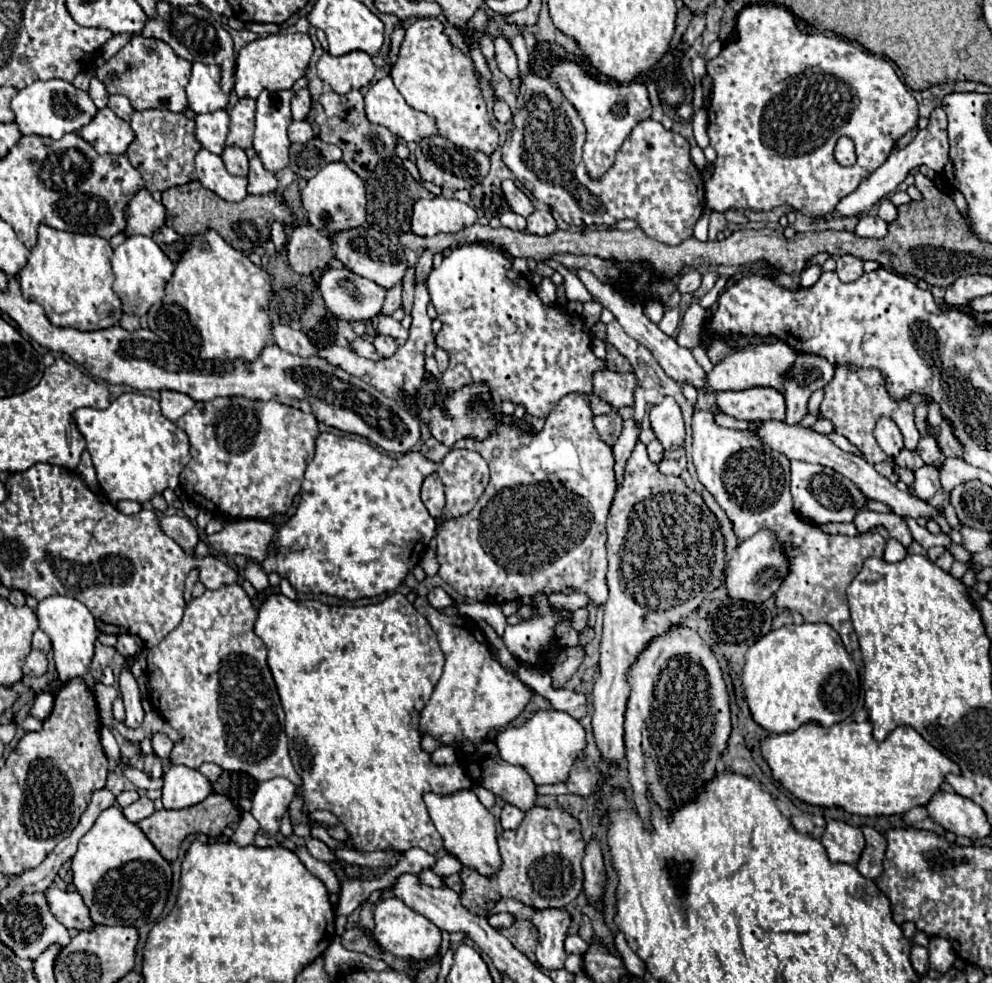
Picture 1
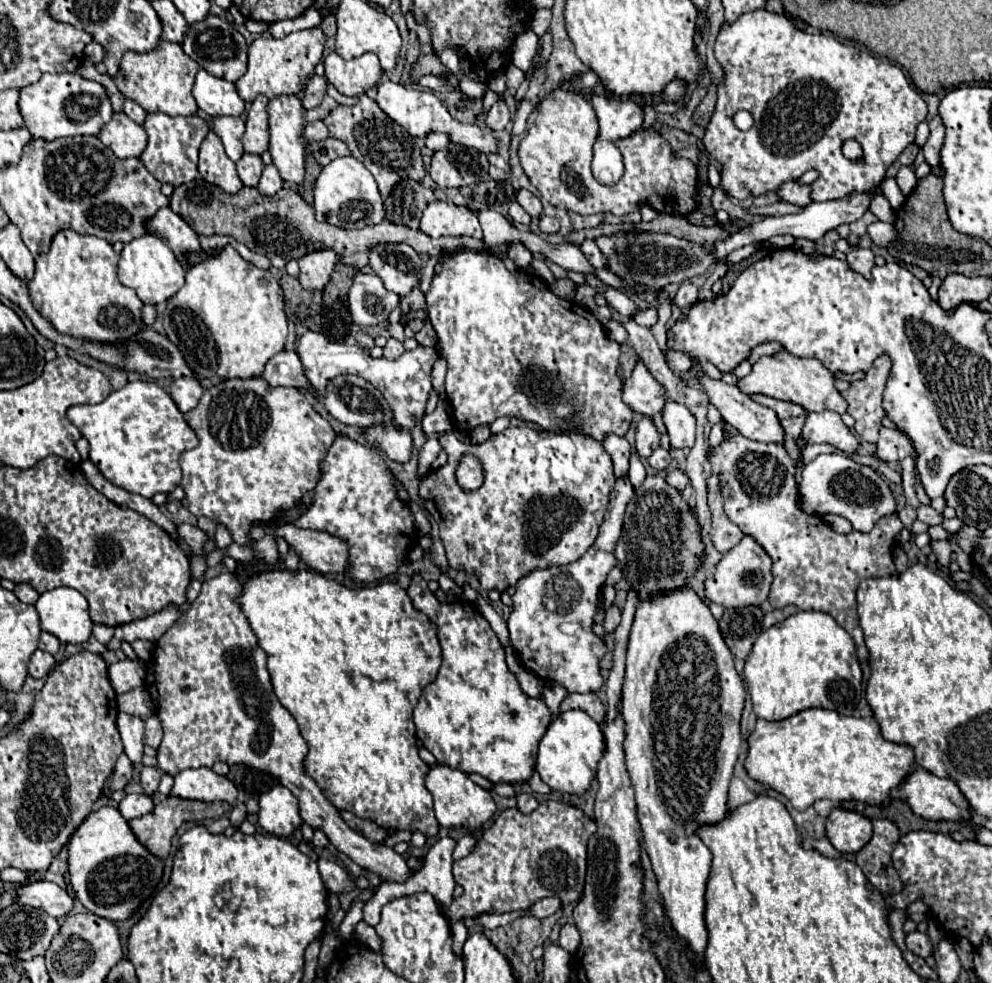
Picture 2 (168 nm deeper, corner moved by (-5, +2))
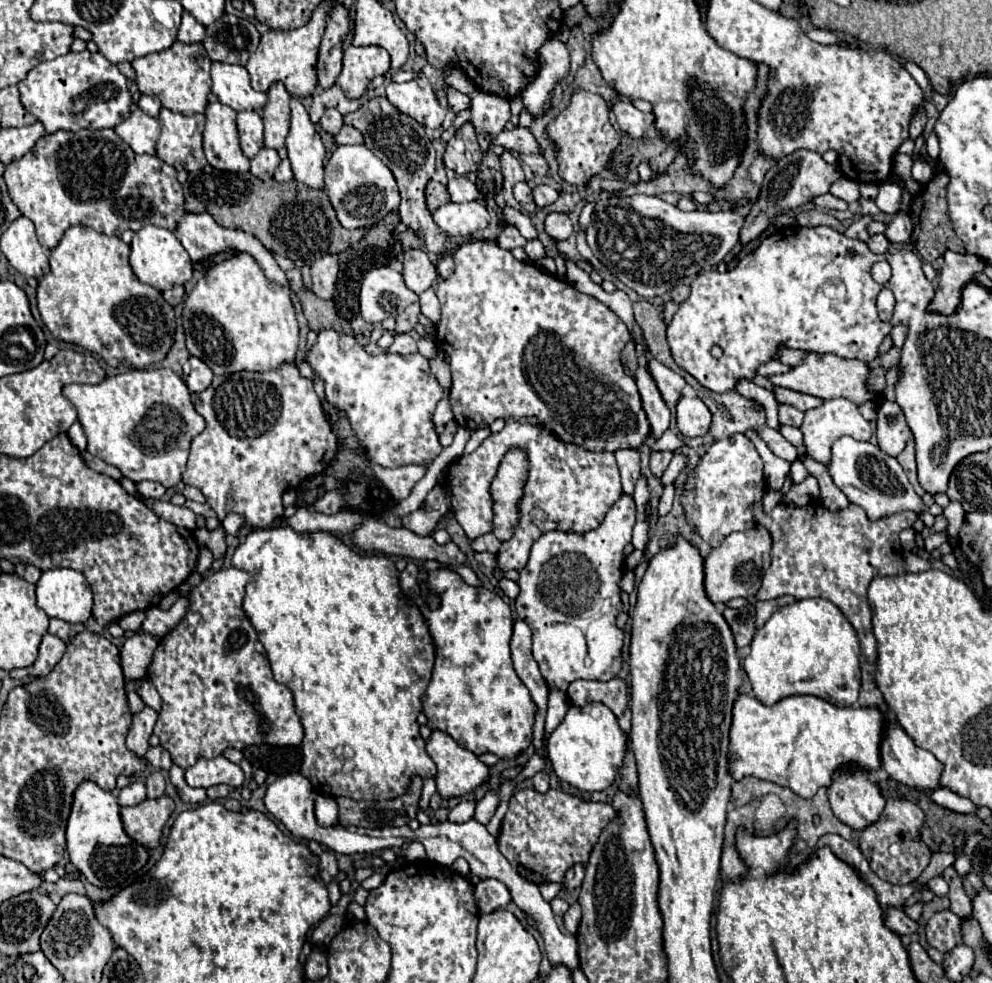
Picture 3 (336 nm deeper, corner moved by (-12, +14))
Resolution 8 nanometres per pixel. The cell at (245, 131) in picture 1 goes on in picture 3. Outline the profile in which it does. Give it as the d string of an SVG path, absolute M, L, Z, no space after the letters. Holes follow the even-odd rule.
M274 83L268 91L268 105L264 107L264 143L270 149L284 147L290 121L290 99L282 83Z

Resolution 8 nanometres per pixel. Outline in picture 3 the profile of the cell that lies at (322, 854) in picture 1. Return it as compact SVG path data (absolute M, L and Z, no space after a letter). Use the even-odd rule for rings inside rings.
M318 795L318 799L316 799L316 819L318 819L318 825L322 825L322 827L338 823L338 805L336 805L334 797Z

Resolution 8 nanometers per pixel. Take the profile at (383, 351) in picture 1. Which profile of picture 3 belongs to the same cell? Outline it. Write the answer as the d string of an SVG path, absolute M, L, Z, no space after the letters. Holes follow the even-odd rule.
M404 333L404 335L394 335L394 343L390 345L388 351L398 355L412 355L412 353L418 353L418 345L416 345L416 339Z

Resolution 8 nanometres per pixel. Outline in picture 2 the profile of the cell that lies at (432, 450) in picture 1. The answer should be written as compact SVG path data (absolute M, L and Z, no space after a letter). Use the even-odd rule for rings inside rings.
M509 427L481 445L465 445L451 431L439 437L439 443L447 451L447 463L433 471L431 477L419 483L419 497L423 499L427 511L439 523L441 541L447 551L447 561L455 571L475 575L481 589L495 589L499 593L515 587L525 573L533 569L549 569L553 565L569 565L581 559L599 535L603 515L607 511L609 493L613 489L613 461L605 453L603 445L579 433L577 429L563 431L535 431L531 427ZM463 453L479 455L487 465L487 483L473 493L463 493L455 483L457 459Z

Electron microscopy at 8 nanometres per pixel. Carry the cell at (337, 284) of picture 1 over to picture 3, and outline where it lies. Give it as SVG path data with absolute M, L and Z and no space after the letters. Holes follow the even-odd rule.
M374 267L362 279L360 317L370 325L400 315L408 305L416 301L418 295L410 291L404 285L402 275L390 267Z

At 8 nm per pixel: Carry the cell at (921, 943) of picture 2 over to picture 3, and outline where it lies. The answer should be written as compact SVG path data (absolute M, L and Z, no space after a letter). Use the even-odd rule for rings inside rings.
M884 907L884 925L896 935L912 935L918 931L918 925L908 919L902 909L896 907Z

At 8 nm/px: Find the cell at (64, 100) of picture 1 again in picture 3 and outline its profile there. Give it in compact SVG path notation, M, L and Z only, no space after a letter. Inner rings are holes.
M88 49L82 53L66 53L62 57L56 57L52 61L44 61L28 71L28 75L18 83L20 89L20 101L26 111L30 111L44 127L46 133L62 131L78 131L82 125L88 125L90 129L106 129L116 127L124 117L128 117L132 109L132 93L128 89L128 79L120 73L116 65L112 65L108 59L104 59L100 53L90 53Z

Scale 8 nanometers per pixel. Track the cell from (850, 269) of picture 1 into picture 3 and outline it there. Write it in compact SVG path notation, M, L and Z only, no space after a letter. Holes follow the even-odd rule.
M874 235L874 237L870 237L868 247L872 253L886 253L890 247L890 241L884 235Z

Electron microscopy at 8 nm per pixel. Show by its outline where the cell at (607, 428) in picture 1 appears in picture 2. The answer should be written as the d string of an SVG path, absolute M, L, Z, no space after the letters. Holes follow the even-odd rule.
M607 433L603 437L603 447L605 451L611 455L613 459L613 465L615 465L615 477L621 477L627 473L629 469L629 441L625 437L617 437L615 433Z

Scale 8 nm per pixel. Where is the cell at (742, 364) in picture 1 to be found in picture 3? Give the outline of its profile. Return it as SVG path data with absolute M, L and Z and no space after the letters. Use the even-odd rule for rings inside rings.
M810 353L802 365L798 367L792 367L788 373L784 375L774 375L770 377L774 385L778 387L788 387L788 389L794 389L794 391L800 391L800 393L808 393L808 395L814 395L814 397L820 397L820 399L834 399L834 397L844 397L848 401L852 401L854 405L862 405L866 401L872 401L872 391L866 387L866 381L868 381L868 373L870 373L870 367L864 363L864 361L848 361L848 359L842 359L842 357L836 357L836 355L818 355L818 353Z

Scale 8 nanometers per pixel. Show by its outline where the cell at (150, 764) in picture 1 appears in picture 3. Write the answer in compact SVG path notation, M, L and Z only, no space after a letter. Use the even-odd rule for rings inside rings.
M154 771L148 775L146 779L146 791L148 791L148 799L156 799L156 797L162 797L164 795L164 775L160 771Z

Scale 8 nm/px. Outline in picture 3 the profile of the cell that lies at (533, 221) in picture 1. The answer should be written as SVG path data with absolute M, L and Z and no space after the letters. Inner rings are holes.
M550 213L544 221L544 227L546 227L546 233L556 239L556 241L562 241L562 239L568 239L572 235L572 221L566 213Z

